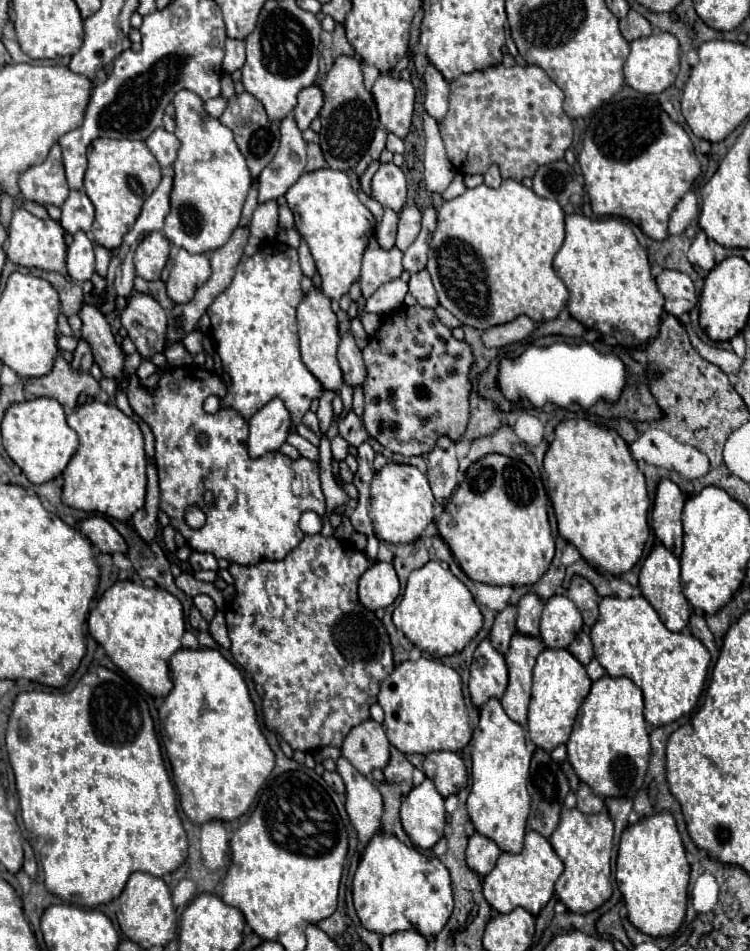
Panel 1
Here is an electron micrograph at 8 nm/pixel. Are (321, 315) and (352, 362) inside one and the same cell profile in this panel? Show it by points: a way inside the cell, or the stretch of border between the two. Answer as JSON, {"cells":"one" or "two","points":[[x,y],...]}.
{"cells":"two","points":[[337,313],[337,318],[339,321],[339,330],[341,333],[340,346],[338,347],[337,352],[337,360],[340,369],[343,373],[343,385]]}

